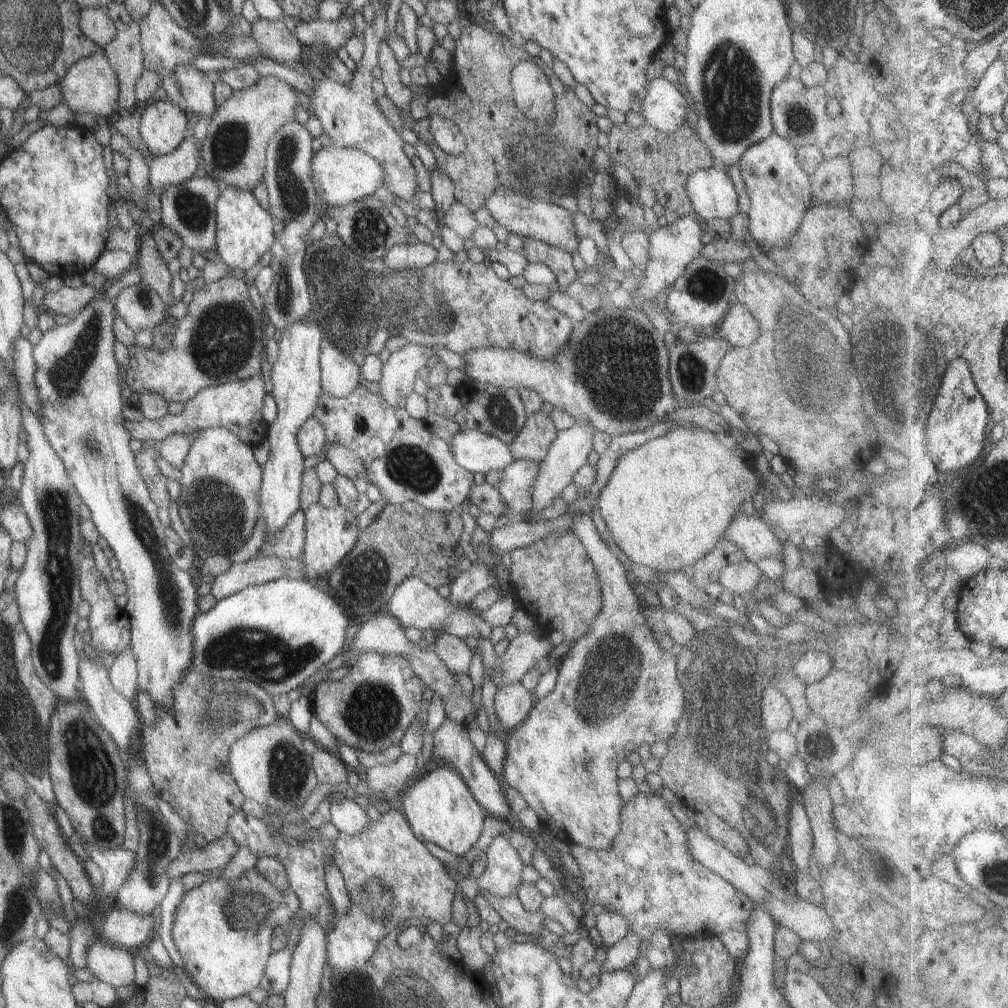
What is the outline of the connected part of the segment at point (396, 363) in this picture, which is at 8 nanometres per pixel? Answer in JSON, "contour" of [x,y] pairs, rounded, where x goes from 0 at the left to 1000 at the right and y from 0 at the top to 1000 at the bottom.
{"contour":[[[401,341],[396,347],[387,350],[384,359],[379,361],[378,376],[374,379],[376,381],[375,390],[379,393],[379,396],[389,404],[400,404],[403,393],[410,389],[410,376],[414,373],[414,368],[423,363],[422,359],[428,353],[433,353],[434,357],[444,366],[460,365],[460,355],[456,351],[444,348],[442,345],[432,342]]]}

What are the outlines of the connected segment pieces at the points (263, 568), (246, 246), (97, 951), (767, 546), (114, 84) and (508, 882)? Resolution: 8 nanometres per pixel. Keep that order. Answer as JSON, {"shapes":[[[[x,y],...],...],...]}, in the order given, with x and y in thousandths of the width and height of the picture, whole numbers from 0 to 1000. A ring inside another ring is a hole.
{"shapes":[[[[252,552],[242,558],[229,559],[225,566],[211,572],[208,590],[216,596],[244,581],[253,581],[278,573],[301,574],[298,554]]],[[[223,186],[212,200],[213,246],[217,259],[228,267],[249,266],[272,239],[271,221],[268,212],[259,206],[249,188]]],[[[97,933],[86,939],[84,959],[104,976],[113,979],[132,976],[132,950],[128,942]]],[[[735,507],[727,511],[716,532],[736,546],[738,554],[746,559],[758,552],[768,552],[776,558],[775,539],[764,524],[755,514]]],[[[94,51],[88,56],[73,62],[58,81],[62,93],[62,101],[74,112],[94,114],[98,121],[116,108],[117,81],[114,70],[110,67],[106,57],[100,51]]],[[[491,828],[480,843],[482,849],[482,858],[479,867],[472,871],[471,877],[475,884],[483,884],[492,890],[502,890],[511,885],[517,877],[516,865],[520,858],[515,853],[510,841],[503,835],[503,832],[497,828]]]]}

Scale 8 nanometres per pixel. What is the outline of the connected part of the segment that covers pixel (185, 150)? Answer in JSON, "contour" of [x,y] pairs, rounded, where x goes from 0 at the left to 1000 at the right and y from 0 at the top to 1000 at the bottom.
{"contour":[[[191,134],[183,137],[174,149],[149,156],[147,185],[156,194],[166,185],[181,182],[197,172],[197,155]]]}

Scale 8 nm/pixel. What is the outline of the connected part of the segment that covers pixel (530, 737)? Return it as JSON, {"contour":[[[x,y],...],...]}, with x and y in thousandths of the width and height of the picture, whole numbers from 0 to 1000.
{"contour":[[[569,509],[566,518],[565,528],[574,535],[574,538],[578,541],[582,552],[586,555],[587,561],[591,565],[596,590],[595,606],[585,617],[582,627],[577,629],[572,635],[569,635],[568,643],[563,646],[557,653],[553,654],[552,680],[549,682],[549,685],[544,687],[539,692],[530,695],[521,714],[501,730],[501,734],[499,734],[501,750],[498,753],[498,774],[503,776],[503,780],[517,788],[517,792],[522,796],[522,800],[525,800],[531,806],[536,819],[545,825],[547,831],[579,839],[583,842],[600,843],[605,840],[608,830],[614,823],[615,802],[618,797],[611,783],[611,774],[613,772],[610,764],[612,759],[636,738],[646,739],[648,736],[661,735],[671,725],[672,717],[680,702],[680,691],[679,685],[673,676],[673,670],[670,670],[671,652],[668,652],[664,645],[658,645],[651,638],[652,631],[642,621],[636,605],[636,597],[629,588],[628,583],[624,581],[624,577],[620,572],[622,568],[618,564],[618,561],[608,551],[604,542],[594,535],[584,511],[580,509]]]}

